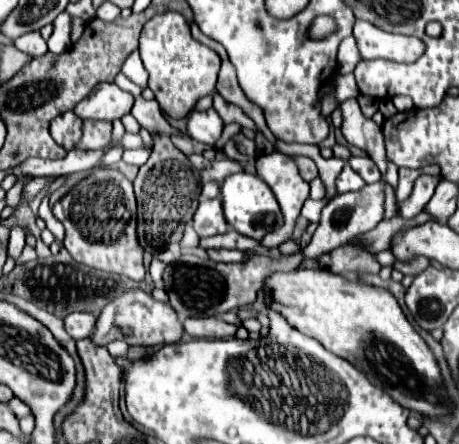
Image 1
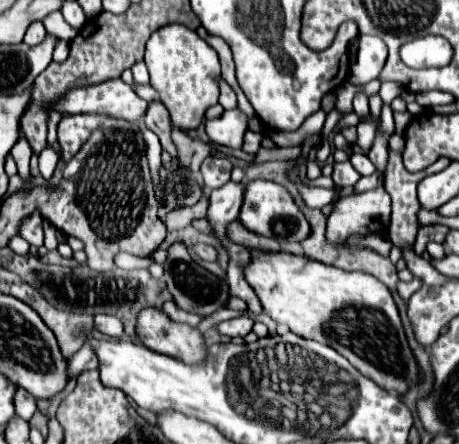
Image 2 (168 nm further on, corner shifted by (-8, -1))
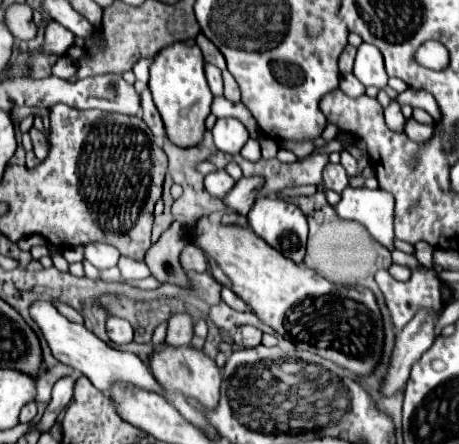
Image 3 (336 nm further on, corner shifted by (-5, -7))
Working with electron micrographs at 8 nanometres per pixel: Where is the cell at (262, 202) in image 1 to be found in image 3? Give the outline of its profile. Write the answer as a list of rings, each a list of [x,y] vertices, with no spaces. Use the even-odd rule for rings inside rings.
[[[257,198],[255,206],[247,214],[247,218],[249,218],[249,228],[259,238],[269,242],[275,250],[279,250],[283,256],[291,258],[293,262],[297,262],[297,264],[303,262],[305,244],[307,244],[307,218],[295,204],[281,200],[281,198]]]

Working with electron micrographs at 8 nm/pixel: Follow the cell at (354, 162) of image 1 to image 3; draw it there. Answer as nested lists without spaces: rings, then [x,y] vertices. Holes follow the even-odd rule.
[[[341,152],[341,166],[347,170],[349,176],[357,176],[359,174],[359,168],[357,168],[357,160],[349,154],[349,152]]]

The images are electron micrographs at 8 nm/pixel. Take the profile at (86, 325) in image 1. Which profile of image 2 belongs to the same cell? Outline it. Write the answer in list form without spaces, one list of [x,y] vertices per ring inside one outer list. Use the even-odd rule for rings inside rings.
[[[98,314],[94,316],[94,326],[92,326],[96,332],[102,332],[106,336],[112,336],[112,338],[120,338],[124,334],[122,330],[122,322],[116,318],[116,316],[108,316],[108,314]]]

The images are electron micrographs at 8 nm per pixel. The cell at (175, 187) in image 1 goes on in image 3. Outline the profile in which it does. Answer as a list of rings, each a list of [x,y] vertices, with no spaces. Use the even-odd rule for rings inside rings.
[[[145,88],[145,90],[141,92],[141,110],[143,110],[141,118],[143,118],[145,124],[151,128],[151,132],[155,134],[155,138],[157,138],[157,140],[163,140],[163,138],[165,138],[163,120],[161,120],[161,116],[159,116],[159,112],[157,112],[153,100],[151,100],[149,88]]]

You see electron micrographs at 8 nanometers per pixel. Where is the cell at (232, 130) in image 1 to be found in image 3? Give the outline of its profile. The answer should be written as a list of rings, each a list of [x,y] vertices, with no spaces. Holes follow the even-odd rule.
[[[199,34],[195,40],[197,40],[197,46],[201,48],[201,52],[203,52],[205,60],[207,60],[207,62],[211,62],[211,64],[215,64],[217,68],[225,70],[225,58],[223,58],[223,54],[217,50],[217,46],[215,46],[209,38],[205,38],[203,34]]]

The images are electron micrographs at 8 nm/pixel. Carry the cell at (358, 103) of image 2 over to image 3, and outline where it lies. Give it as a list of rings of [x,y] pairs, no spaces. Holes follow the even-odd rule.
[[[353,72],[341,76],[339,88],[341,88],[345,94],[349,94],[349,96],[361,96],[361,94],[365,94],[365,86],[353,76]]]

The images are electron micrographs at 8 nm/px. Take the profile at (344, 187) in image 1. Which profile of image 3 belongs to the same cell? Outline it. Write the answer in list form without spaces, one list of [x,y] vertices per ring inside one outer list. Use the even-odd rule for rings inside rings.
[[[327,164],[325,170],[323,170],[323,184],[325,188],[329,190],[335,190],[335,192],[343,192],[343,188],[349,184],[349,178],[343,170],[341,164]]]

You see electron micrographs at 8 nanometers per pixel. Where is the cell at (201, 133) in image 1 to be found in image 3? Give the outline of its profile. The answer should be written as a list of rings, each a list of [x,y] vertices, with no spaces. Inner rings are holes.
[[[219,118],[213,126],[213,138],[221,152],[239,154],[249,140],[249,132],[237,118]]]

